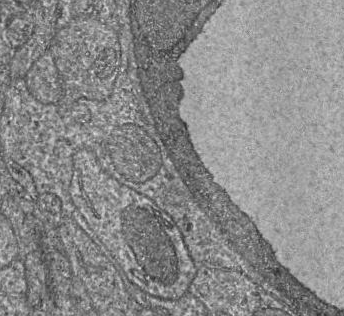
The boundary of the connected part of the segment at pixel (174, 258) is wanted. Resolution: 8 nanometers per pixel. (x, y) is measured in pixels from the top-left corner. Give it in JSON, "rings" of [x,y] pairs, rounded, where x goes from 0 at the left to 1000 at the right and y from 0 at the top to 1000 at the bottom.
{"rings":[[[238,472],[212,494],[203,623],[265,731],[343,826],[372,883],[424,927],[485,949],[515,949],[547,924],[570,870],[567,839],[529,744],[497,687],[442,633],[346,579],[288,522],[270,481]]]}

